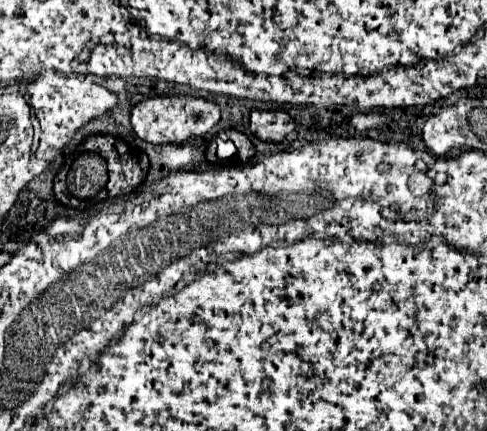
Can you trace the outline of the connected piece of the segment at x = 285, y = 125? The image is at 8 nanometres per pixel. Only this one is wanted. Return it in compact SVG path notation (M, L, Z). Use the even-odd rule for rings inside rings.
M252 110L250 130L262 142L282 142L294 128L294 120L284 110Z

